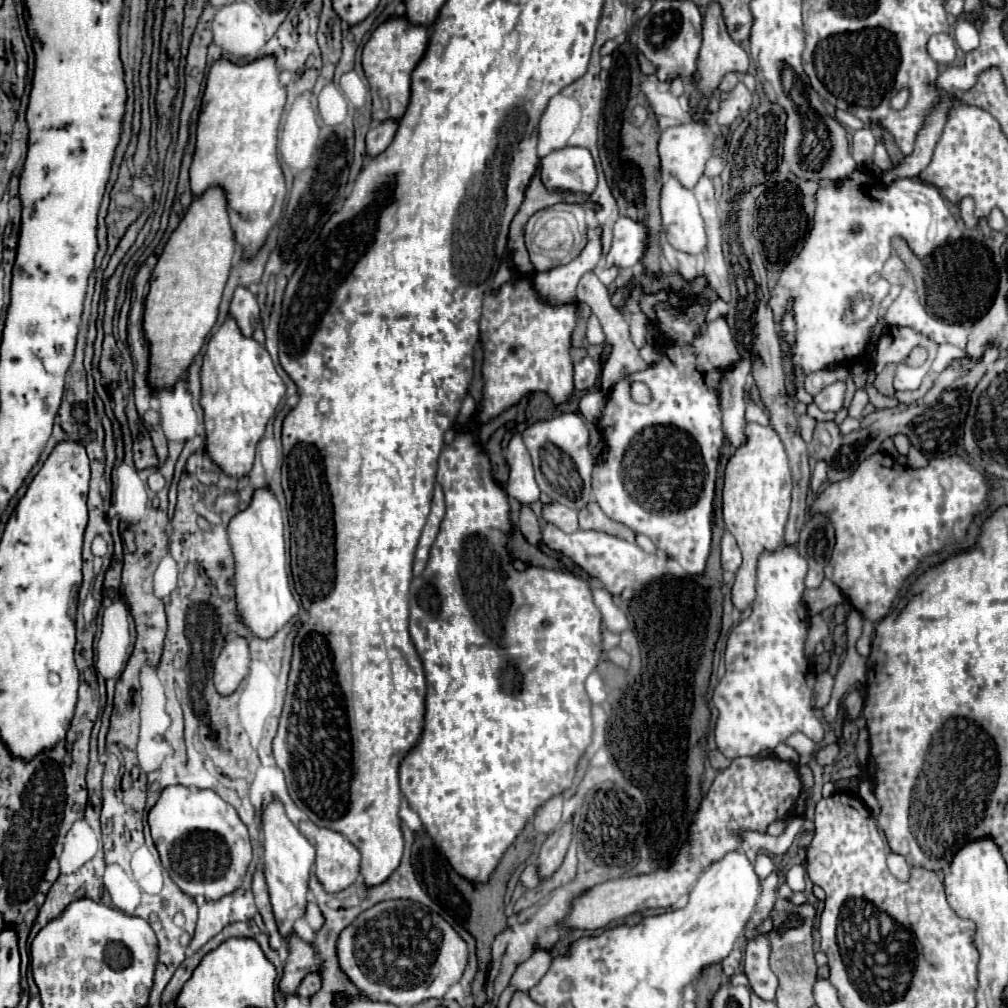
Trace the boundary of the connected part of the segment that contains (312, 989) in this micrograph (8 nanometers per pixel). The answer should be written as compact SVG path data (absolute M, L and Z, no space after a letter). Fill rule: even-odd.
M310 973L310 975L304 977L304 981L300 983L300 987L298 987L296 993L298 993L300 997L312 997L314 993L320 991L320 987L322 987L320 975L318 975L318 973Z

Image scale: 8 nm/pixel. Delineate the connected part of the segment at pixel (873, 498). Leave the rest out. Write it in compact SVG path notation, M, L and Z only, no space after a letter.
M870 455L848 479L832 483L812 503L810 511L814 513L814 509L818 509L818 513L830 513L830 521L836 529L836 547L826 567L826 577L840 587L854 609L858 609L868 621L878 623L890 611L896 593L900 591L904 579L916 569L918 561L940 551L946 543L960 541L964 537L964 529L968 527L972 515L984 509L986 493L988 487L984 475L958 455L932 459L928 467L916 471L892 461L890 455Z

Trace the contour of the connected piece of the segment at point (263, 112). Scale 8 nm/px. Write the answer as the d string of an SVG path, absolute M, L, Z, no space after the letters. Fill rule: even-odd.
M276 55L258 57L246 65L218 59L210 67L198 119L190 185L194 195L200 195L210 185L222 185L226 189L230 211L236 211L240 217L256 225L250 231L248 243L242 243L248 257L262 247L284 207L286 181L276 151L276 135L284 103L286 87L280 85Z

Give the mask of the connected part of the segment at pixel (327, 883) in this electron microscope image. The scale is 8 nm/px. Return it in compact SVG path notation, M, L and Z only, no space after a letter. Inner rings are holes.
M302 821L298 829L316 849L314 871L324 889L336 893L350 887L360 871L358 849L344 835L318 827L312 821Z

